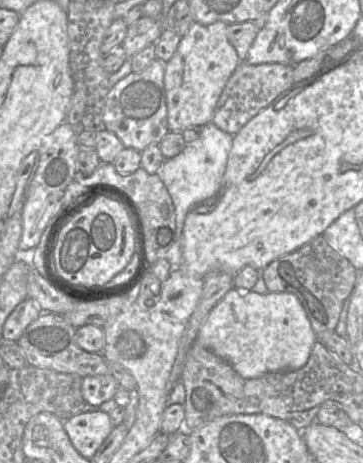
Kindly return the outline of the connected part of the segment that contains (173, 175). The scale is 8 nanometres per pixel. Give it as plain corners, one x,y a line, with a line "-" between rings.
214,123
202,127
199,138
186,143
181,153
165,159
157,174
165,184
175,207
176,234
181,241
183,227
188,212
212,197
219,189
226,170
232,147
233,135
221,130

